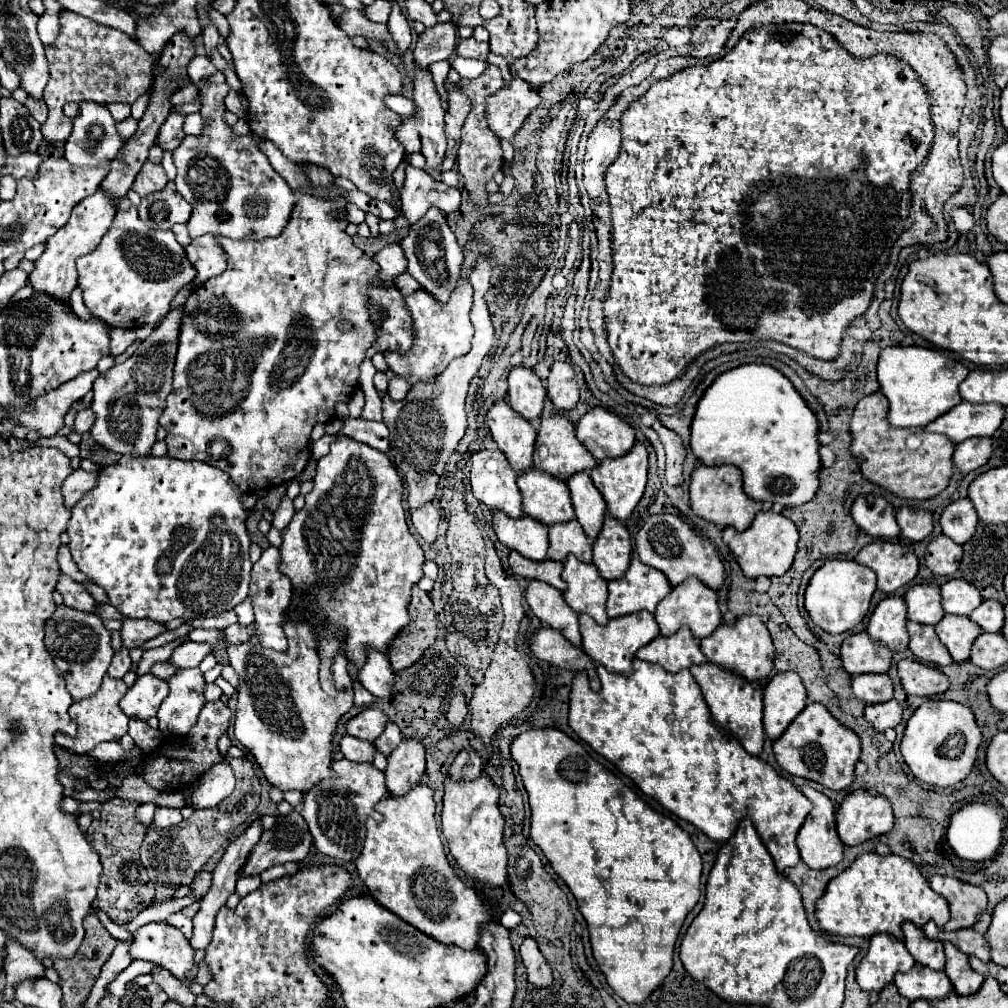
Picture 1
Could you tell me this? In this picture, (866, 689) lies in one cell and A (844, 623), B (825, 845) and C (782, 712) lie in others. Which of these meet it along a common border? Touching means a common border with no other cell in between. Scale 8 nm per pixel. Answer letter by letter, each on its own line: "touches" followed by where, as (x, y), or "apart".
A: apart
B: apart
C: apart

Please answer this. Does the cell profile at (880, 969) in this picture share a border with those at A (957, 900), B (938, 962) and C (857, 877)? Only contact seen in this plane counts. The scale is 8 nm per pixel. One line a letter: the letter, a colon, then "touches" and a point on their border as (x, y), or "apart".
A: apart
B: touches (908, 951)
C: touches (889, 934)

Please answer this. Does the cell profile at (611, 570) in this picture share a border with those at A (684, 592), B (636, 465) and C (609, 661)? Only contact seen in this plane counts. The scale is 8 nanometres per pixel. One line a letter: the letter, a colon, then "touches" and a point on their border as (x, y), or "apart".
A: apart
B: touches (614, 517)
C: apart

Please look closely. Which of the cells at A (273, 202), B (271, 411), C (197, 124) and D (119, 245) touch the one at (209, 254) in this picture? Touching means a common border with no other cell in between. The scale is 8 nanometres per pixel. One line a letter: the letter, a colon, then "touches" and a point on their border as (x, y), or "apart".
A: touches (205, 235)
B: touches (225, 261)
C: apart
D: touches (192, 265)

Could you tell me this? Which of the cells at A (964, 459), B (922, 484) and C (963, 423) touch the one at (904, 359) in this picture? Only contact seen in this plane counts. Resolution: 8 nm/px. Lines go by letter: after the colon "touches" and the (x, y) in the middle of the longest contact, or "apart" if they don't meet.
A: apart
B: touches (888, 412)
C: touches (944, 412)

